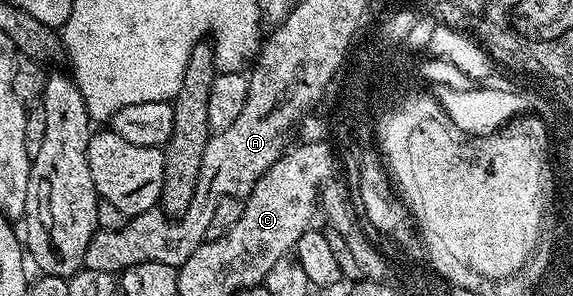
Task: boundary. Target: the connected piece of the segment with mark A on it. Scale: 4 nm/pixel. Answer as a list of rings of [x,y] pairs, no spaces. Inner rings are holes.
[[[304,77],[294,83],[280,83],[276,89],[264,89],[264,95],[262,89],[258,89],[254,97],[246,95],[246,103],[238,119],[225,130],[213,132],[209,136],[206,151],[202,155],[202,167],[198,171],[198,183],[194,187],[194,197],[190,199],[190,207],[186,207],[179,220],[173,220],[157,207],[131,218],[128,225],[122,227],[122,231],[100,229],[90,239],[90,247],[86,247],[84,268],[118,275],[126,267],[134,267],[134,263],[150,261],[178,269],[187,261],[208,237],[210,219],[214,219],[214,207],[218,207],[218,203],[227,197],[244,199],[248,196],[271,165],[283,156],[289,144],[288,132],[295,127],[296,121],[303,122],[309,105],[318,101],[312,85]]]

